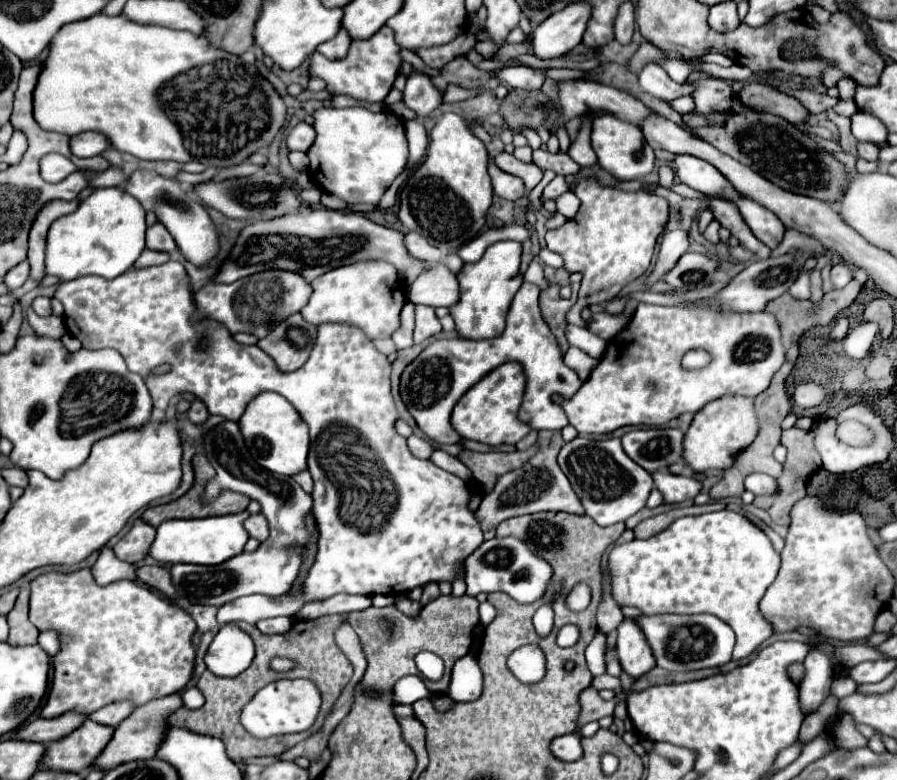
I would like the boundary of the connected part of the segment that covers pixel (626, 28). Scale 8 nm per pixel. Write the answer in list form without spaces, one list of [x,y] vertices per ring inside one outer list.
[[[623,2],[619,6],[619,12],[613,20],[613,30],[615,30],[615,40],[619,40],[621,44],[631,42],[631,34],[635,28],[635,8],[631,2]]]

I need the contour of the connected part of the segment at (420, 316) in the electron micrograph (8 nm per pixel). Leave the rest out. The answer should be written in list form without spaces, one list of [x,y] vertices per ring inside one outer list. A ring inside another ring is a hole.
[[[417,304],[415,306],[415,342],[421,342],[439,332],[441,332],[441,322],[437,320],[435,310],[431,306]]]

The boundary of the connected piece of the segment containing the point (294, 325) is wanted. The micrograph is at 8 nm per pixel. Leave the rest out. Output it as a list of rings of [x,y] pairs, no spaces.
[[[293,314],[277,324],[265,338],[257,342],[265,350],[279,370],[291,372],[303,366],[317,340],[317,326],[309,324],[301,314]]]

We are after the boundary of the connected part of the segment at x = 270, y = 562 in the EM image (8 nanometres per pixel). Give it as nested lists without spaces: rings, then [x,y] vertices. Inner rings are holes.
[[[221,422],[217,424],[215,428],[207,430],[203,434],[203,452],[205,456],[209,458],[211,466],[215,468],[217,476],[213,478],[213,482],[209,482],[203,498],[215,498],[219,494],[219,490],[233,490],[233,492],[241,492],[253,500],[257,500],[261,504],[261,510],[269,522],[269,528],[271,528],[271,534],[267,538],[265,544],[261,544],[255,552],[251,554],[239,554],[239,556],[233,556],[231,560],[223,562],[223,564],[217,564],[217,566],[199,566],[199,564],[173,564],[171,566],[171,580],[173,580],[173,586],[175,586],[175,592],[177,596],[181,598],[187,598],[189,602],[193,604],[209,604],[209,606],[221,606],[221,604],[227,604],[235,598],[241,598],[241,596],[247,596],[247,594],[265,594],[265,596],[281,596],[285,594],[293,580],[297,578],[299,574],[299,568],[301,568],[301,548],[305,546],[305,542],[309,540],[309,534],[307,534],[307,528],[305,528],[305,522],[303,518],[311,512],[311,496],[289,476],[281,476],[281,474],[273,474],[261,466],[257,466],[257,462],[253,462],[253,458],[249,458],[249,452],[247,452],[247,446],[241,438],[241,432],[239,432],[239,426],[237,422]],[[185,574],[193,574],[193,582],[185,582]]]

